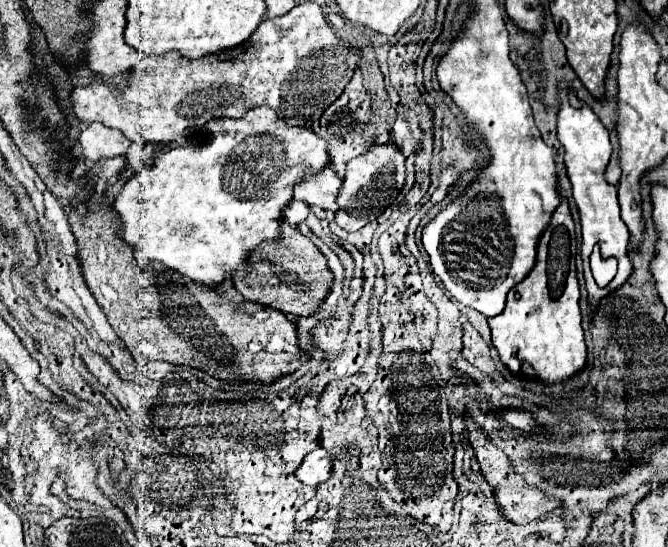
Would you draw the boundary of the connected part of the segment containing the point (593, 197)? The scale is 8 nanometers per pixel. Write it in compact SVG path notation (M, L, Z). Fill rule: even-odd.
M566 82L558 84L556 120L558 120L558 124L556 124L558 140L564 146L566 172L568 172L568 178L572 182L574 202L576 202L578 212L580 212L580 224L582 224L582 250L580 250L580 254L582 254L582 260L584 260L584 280L586 280L586 288L588 288L588 300L590 300L592 308L596 308L600 298L610 294L614 288L622 286L626 282L626 278L630 276L630 272L632 272L632 264L628 260L630 232L628 232L628 226L620 218L616 188L610 186L604 180L604 170L606 170L606 164L610 160L612 146L610 146L610 140L608 140L608 130L602 126L598 116L592 112L592 108L588 104L576 100L574 90ZM596 242L602 248L602 256L616 256L618 258L618 272L616 272L614 280L606 288L600 288L594 282L592 272L590 272L588 256L590 256L592 246Z

